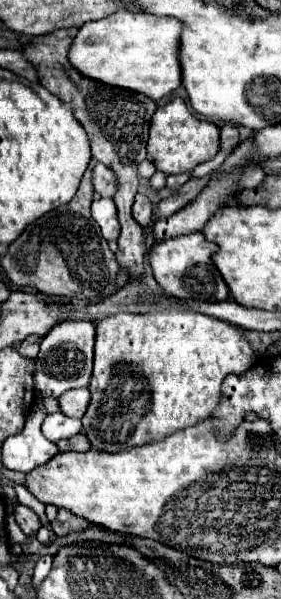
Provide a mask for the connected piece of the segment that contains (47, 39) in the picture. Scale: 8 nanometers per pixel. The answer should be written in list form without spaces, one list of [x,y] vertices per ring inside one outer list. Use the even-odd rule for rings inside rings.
[[[77,27],[69,29],[55,29],[47,35],[31,37],[29,45],[25,47],[25,57],[31,59],[31,63],[39,69],[39,81],[45,89],[49,89],[53,95],[63,99],[65,103],[71,103],[75,109],[77,121],[85,127],[89,141],[91,141],[91,153],[97,161],[107,165],[115,177],[117,177],[117,191],[113,195],[113,201],[119,211],[119,223],[121,223],[121,235],[119,235],[119,251],[115,253],[121,267],[129,269],[133,277],[143,275],[143,257],[147,253],[143,245],[143,227],[133,219],[131,205],[133,197],[137,193],[137,165],[145,159],[145,145],[149,135],[149,123],[157,109],[157,103],[135,91],[119,89],[105,85],[101,81],[93,81],[85,75],[81,75],[69,61],[69,49],[77,35]]]

